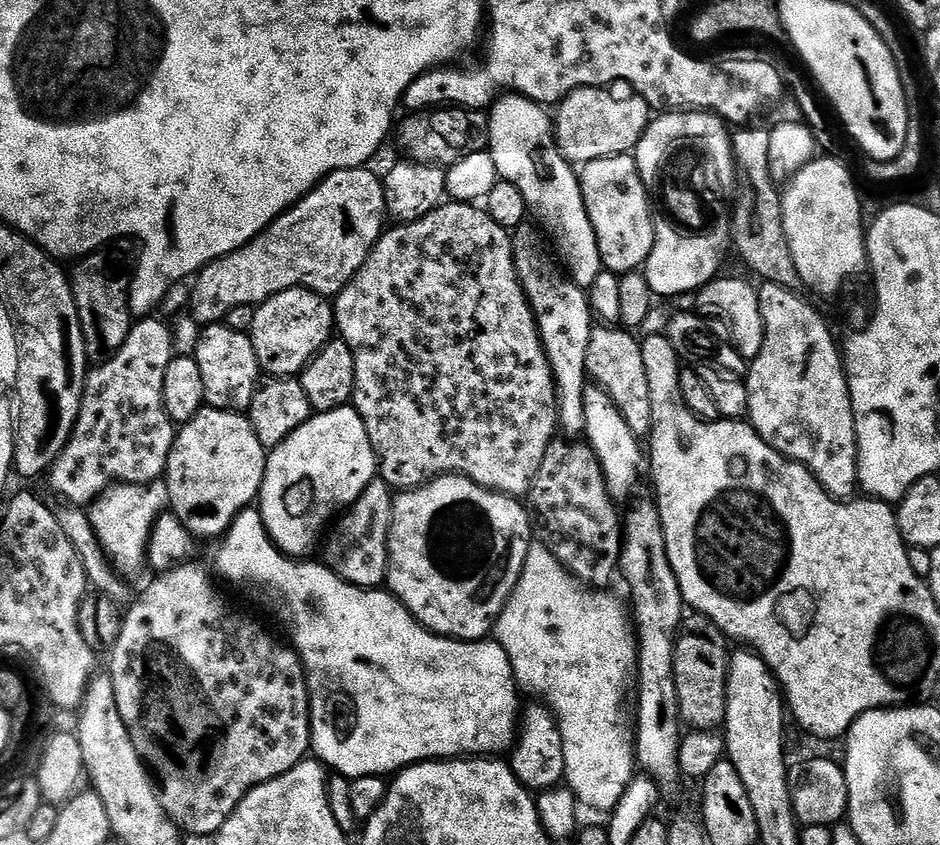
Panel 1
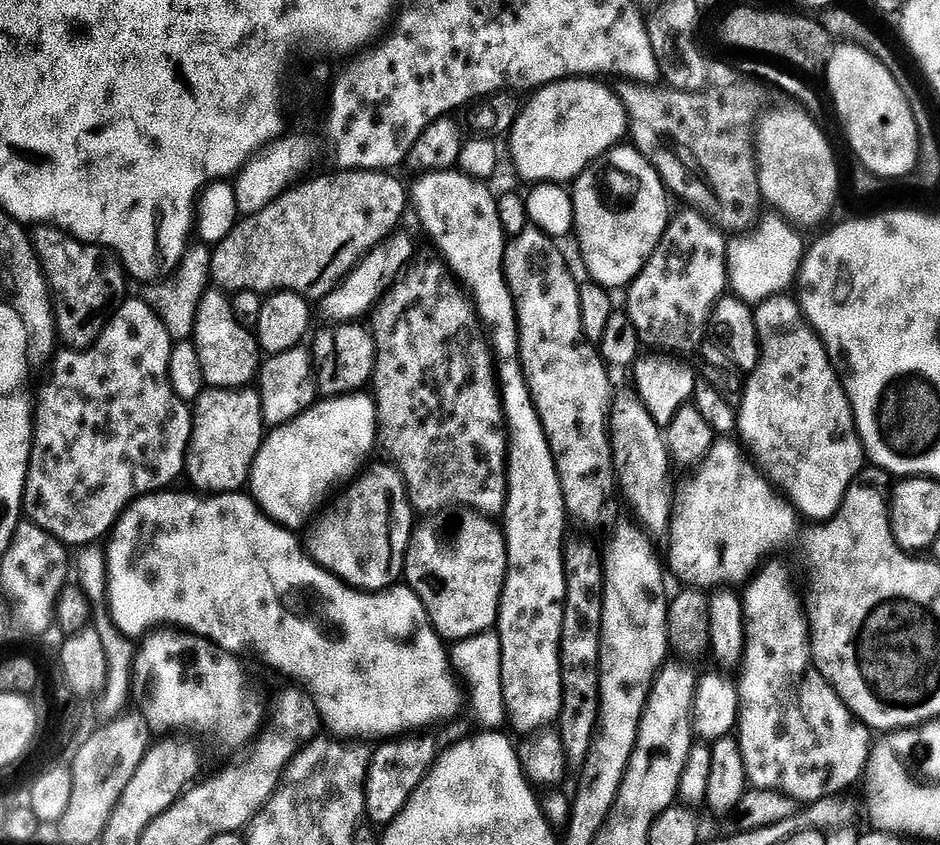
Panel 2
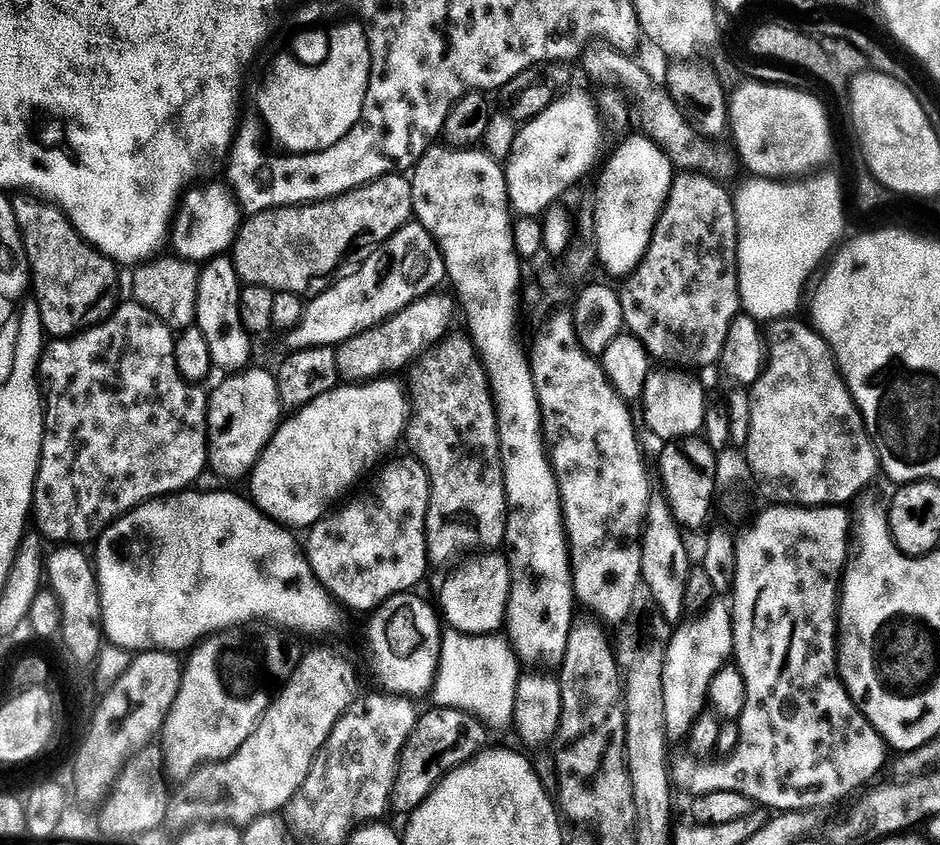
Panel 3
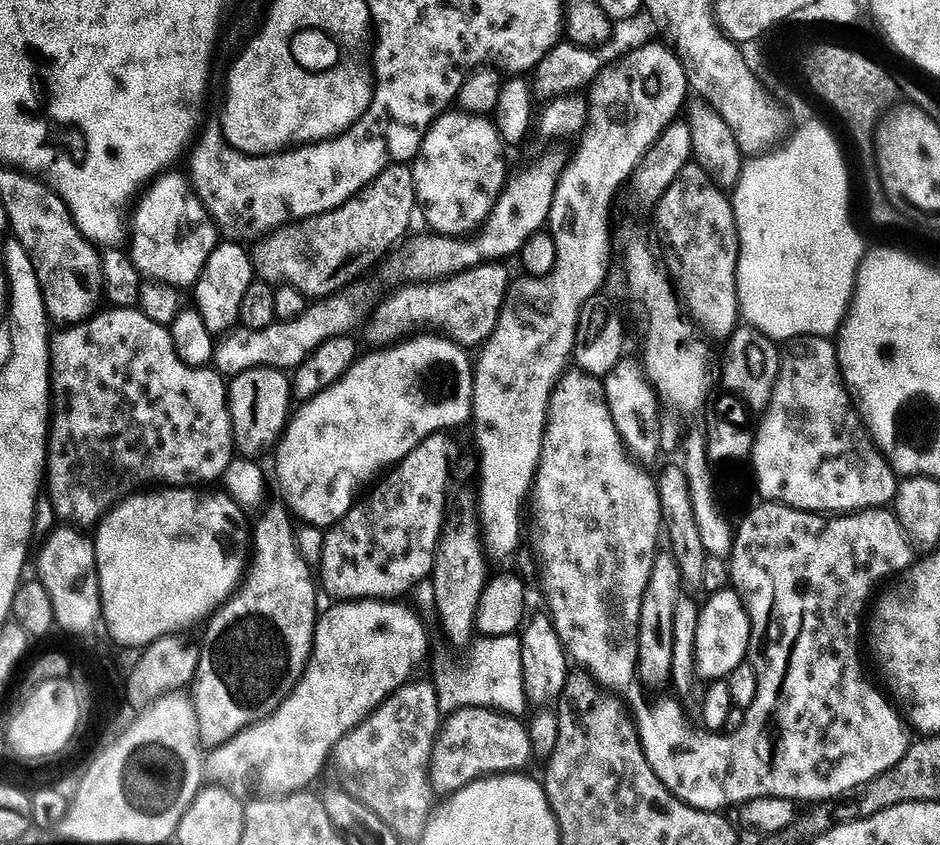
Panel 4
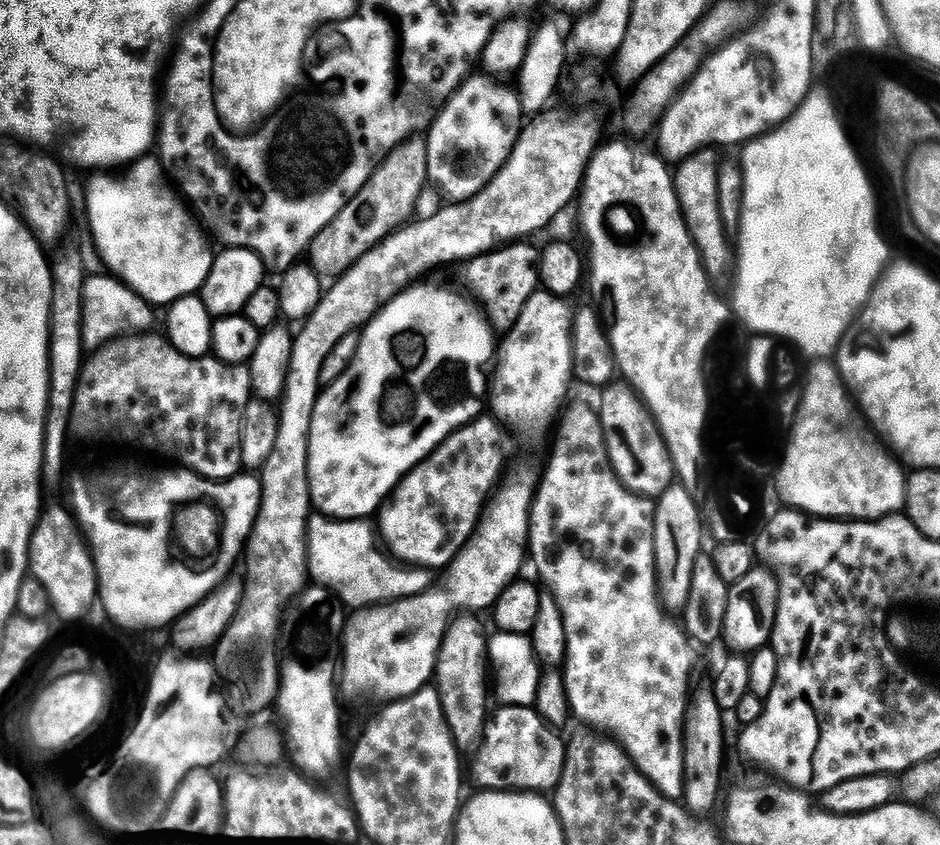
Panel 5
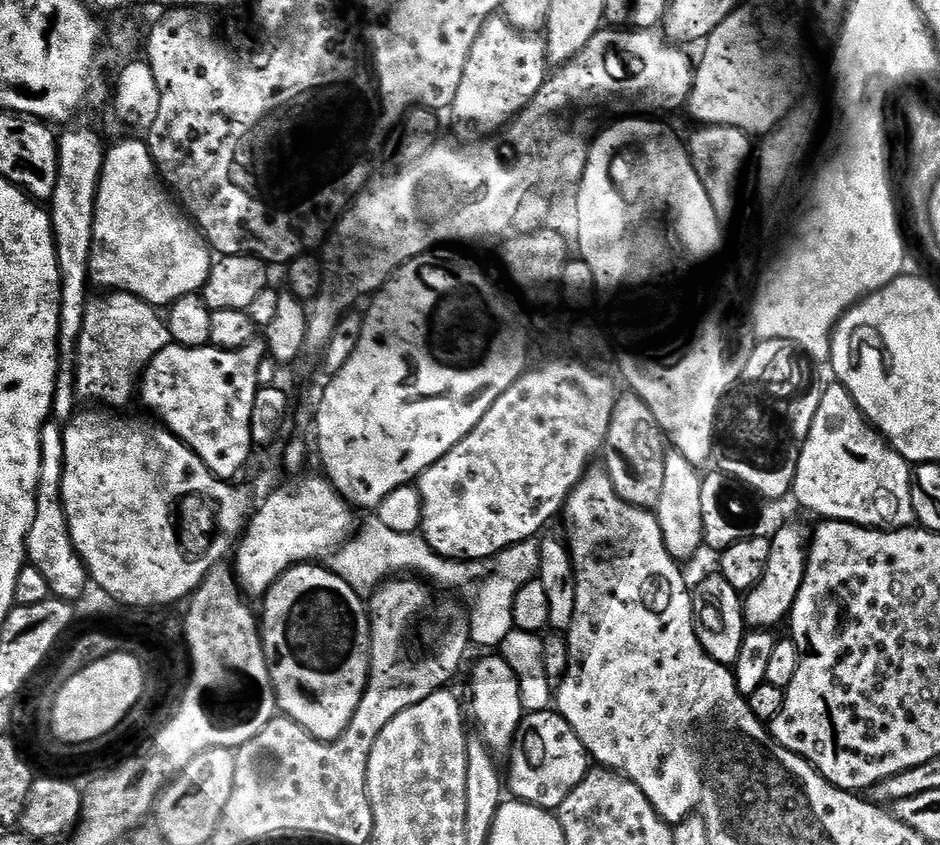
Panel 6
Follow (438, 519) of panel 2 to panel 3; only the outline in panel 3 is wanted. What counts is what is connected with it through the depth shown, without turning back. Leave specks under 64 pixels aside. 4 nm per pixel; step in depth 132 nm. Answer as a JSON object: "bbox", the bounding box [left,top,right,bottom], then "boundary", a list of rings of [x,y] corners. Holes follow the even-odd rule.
{"bbox":[438,550,512,636],"boundary":[[[488,550],[484,554],[472,556],[465,564],[458,565],[440,588],[438,608],[447,627],[469,636],[499,633],[505,627],[508,615],[512,567],[508,565],[507,555],[503,551]]]}

